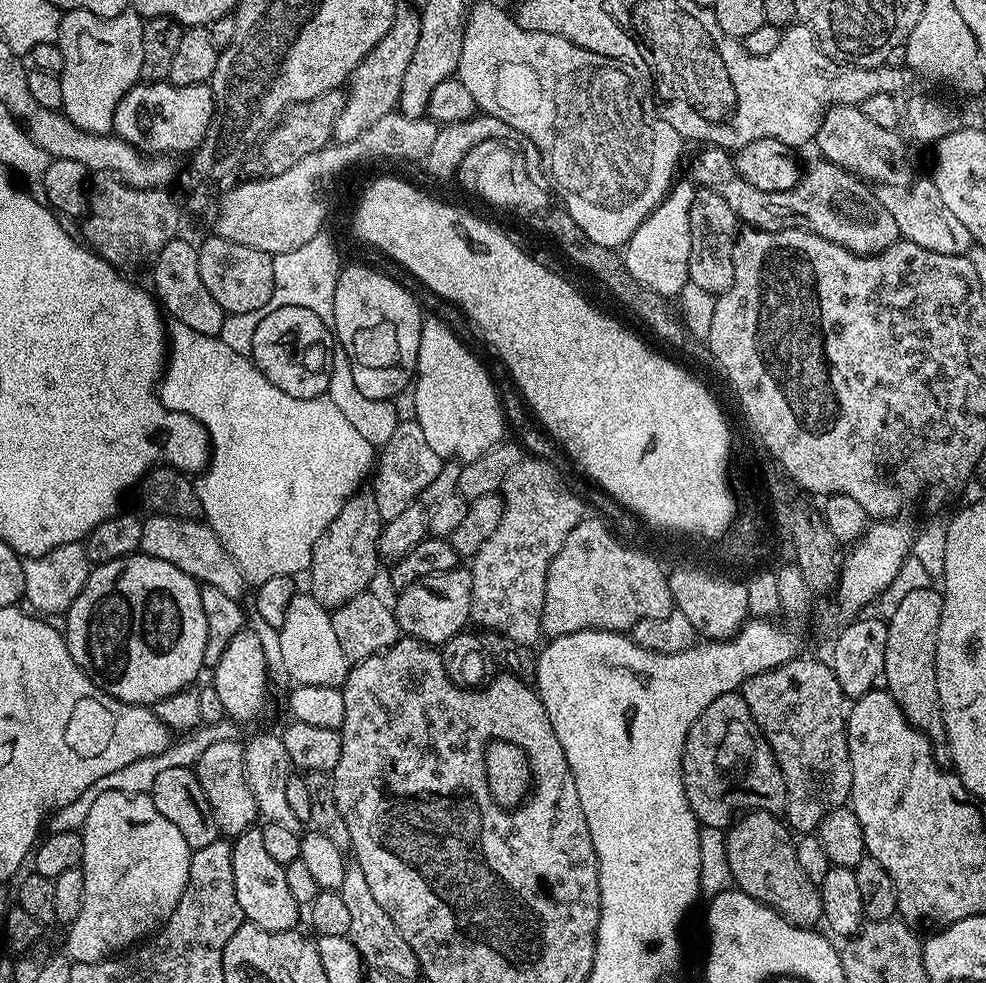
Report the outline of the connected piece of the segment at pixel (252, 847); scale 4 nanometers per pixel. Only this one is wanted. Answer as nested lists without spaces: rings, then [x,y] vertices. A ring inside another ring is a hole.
[[[253,826],[241,836],[231,841],[232,857],[234,858],[234,894],[238,894],[238,906],[242,906],[242,914],[249,924],[256,924],[267,932],[291,932],[302,920],[302,906],[294,902],[294,894],[290,894],[290,886],[286,883],[284,865],[274,862],[274,857],[264,849],[262,827]]]

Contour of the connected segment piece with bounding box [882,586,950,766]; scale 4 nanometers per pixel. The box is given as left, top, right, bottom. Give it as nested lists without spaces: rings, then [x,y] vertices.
[[[909,587],[894,616],[886,620],[886,662],[882,677],[883,687],[898,702],[908,723],[926,734],[932,744],[932,756],[941,766],[947,765],[950,760],[936,677],[936,635],[942,618],[943,601],[944,597],[937,589],[935,592],[932,588]]]

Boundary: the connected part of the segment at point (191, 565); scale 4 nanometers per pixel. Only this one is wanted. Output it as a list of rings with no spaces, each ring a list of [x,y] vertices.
[[[163,514],[149,515],[142,526],[140,552],[146,556],[162,558],[162,562],[170,562],[170,566],[178,566],[178,570],[190,574],[201,585],[214,586],[235,600],[240,600],[246,591],[244,576],[234,558],[230,558],[214,530],[200,520],[183,520]]]

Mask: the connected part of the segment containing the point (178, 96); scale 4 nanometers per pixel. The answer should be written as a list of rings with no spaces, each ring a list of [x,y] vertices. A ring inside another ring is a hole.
[[[141,82],[118,102],[112,132],[145,154],[191,154],[204,141],[216,107],[208,84],[178,86],[167,82]]]

